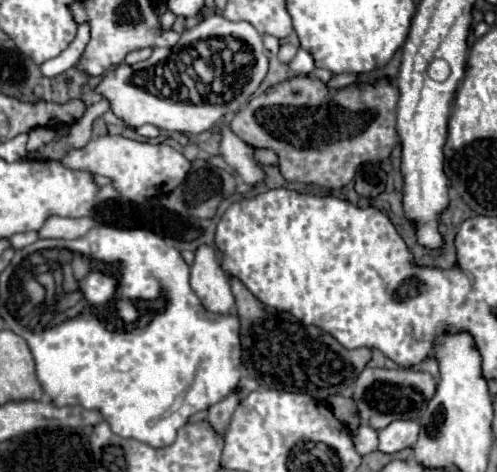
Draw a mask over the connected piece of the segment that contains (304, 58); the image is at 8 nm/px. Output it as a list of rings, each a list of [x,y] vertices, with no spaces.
[[[298,50],[296,58],[290,62],[290,70],[296,74],[310,74],[316,68],[314,64],[314,56],[308,50]]]

